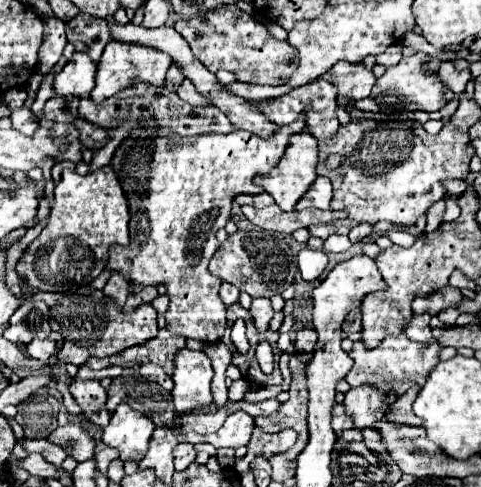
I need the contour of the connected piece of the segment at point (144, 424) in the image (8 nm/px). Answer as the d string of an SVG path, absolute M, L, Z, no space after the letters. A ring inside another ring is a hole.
M119 403L109 425L103 429L103 443L115 447L121 461L141 461L153 429L155 425L147 415L131 409L127 403Z

